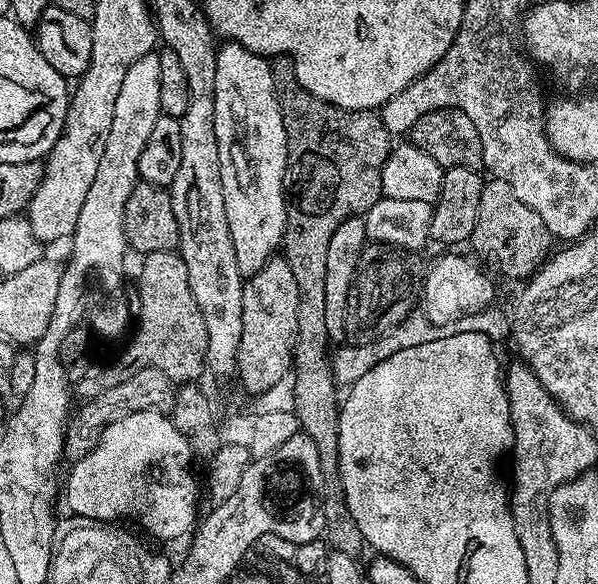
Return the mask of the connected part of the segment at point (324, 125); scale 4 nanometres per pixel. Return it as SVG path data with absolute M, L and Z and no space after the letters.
M275 57L270 60L272 69L273 85L276 87L276 99L280 103L281 117L284 119L285 133L287 134L288 157L287 168L284 170L283 189L286 191L287 201L287 224L283 230L283 241L281 251L285 258L289 261L289 269L293 269L293 278L297 281L297 289L299 290L299 300L297 301L297 337L295 338L295 353L293 356L293 382L295 385L295 415L299 419L299 425L302 434L307 435L313 441L313 445L317 445L317 457L321 457L321 473L325 481L325 489L323 490L323 508L325 509L325 529L323 535L327 540L328 547L337 553L347 553L356 557L362 556L365 551L363 542L363 534L357 521L353 521L353 513L349 513L349 505L343 496L343 486L339 480L339 407L337 406L337 395L335 399L335 391L337 384L334 379L334 373L331 369L331 360L329 358L329 340L327 338L327 330L325 329L325 253L329 249L329 240L333 238L333 233L337 230L337 225L341 225L341 221L352 217L362 217L366 215L368 209L378 201L383 195L383 186L381 185L381 169L385 165L387 155L393 146L393 136L391 132L385 129L382 118L374 110L369 111L350 111L349 109L341 109L332 103L321 101L317 97L313 97L313 93L309 93L297 81L295 76L295 65L287 57Z

